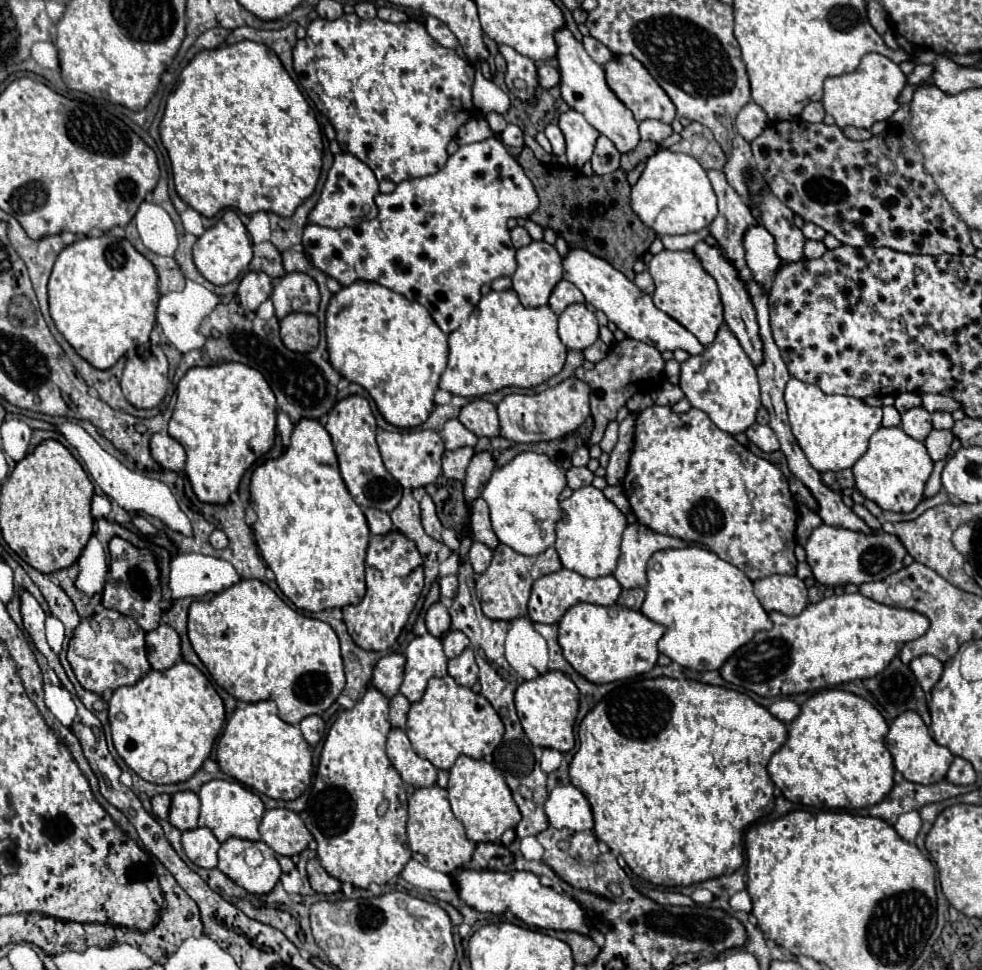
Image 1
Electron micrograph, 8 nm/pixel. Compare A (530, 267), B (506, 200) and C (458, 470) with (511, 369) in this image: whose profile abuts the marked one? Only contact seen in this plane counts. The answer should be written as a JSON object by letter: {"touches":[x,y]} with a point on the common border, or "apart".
{"A":{"touches":[523,304]},"B":{"touches":[466,318]},"C":"apart"}

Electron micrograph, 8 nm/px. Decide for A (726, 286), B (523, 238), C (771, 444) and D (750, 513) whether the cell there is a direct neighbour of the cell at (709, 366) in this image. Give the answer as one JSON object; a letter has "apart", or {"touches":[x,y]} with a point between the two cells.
{"A":{"touches":[740,344]},"B":"apart","C":{"touches":[749,426]},"D":{"touches":[711,420]}}

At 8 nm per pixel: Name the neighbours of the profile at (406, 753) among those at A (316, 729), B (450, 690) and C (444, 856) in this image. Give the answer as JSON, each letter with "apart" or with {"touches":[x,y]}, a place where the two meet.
{"A":"apart","B":{"touches":[416,752]},"C":{"touches":[426,786]}}

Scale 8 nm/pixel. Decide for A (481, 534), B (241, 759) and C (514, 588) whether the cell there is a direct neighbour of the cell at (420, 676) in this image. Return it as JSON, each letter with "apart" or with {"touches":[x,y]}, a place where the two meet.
{"A":"apart","B":"apart","C":"apart"}

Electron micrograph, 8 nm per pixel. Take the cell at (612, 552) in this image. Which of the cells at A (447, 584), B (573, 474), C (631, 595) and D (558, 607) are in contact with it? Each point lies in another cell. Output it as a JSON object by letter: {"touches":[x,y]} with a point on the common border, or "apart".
{"A":"apart","B":{"touches":[582,486]},"C":"apart","D":{"touches":[585,576]}}

